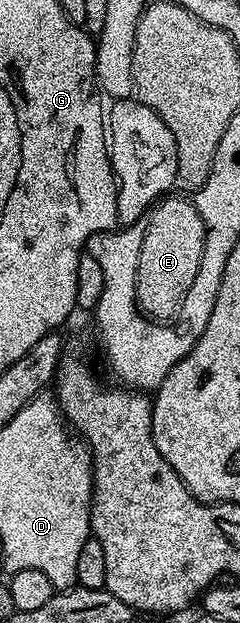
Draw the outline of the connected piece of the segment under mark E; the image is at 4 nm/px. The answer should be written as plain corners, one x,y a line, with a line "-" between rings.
169,198
156,202
143,223
139,268
135,278
135,302
144,316
152,315
155,319
169,318
188,302
201,265
203,239
207,235
199,208
190,198

